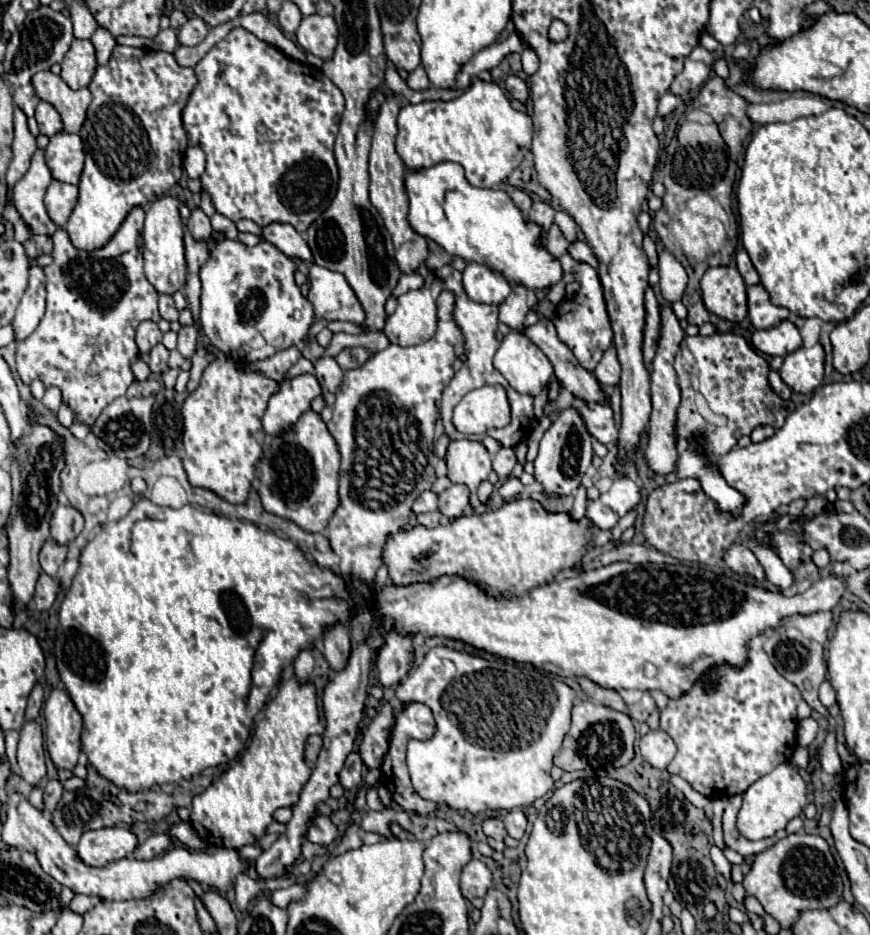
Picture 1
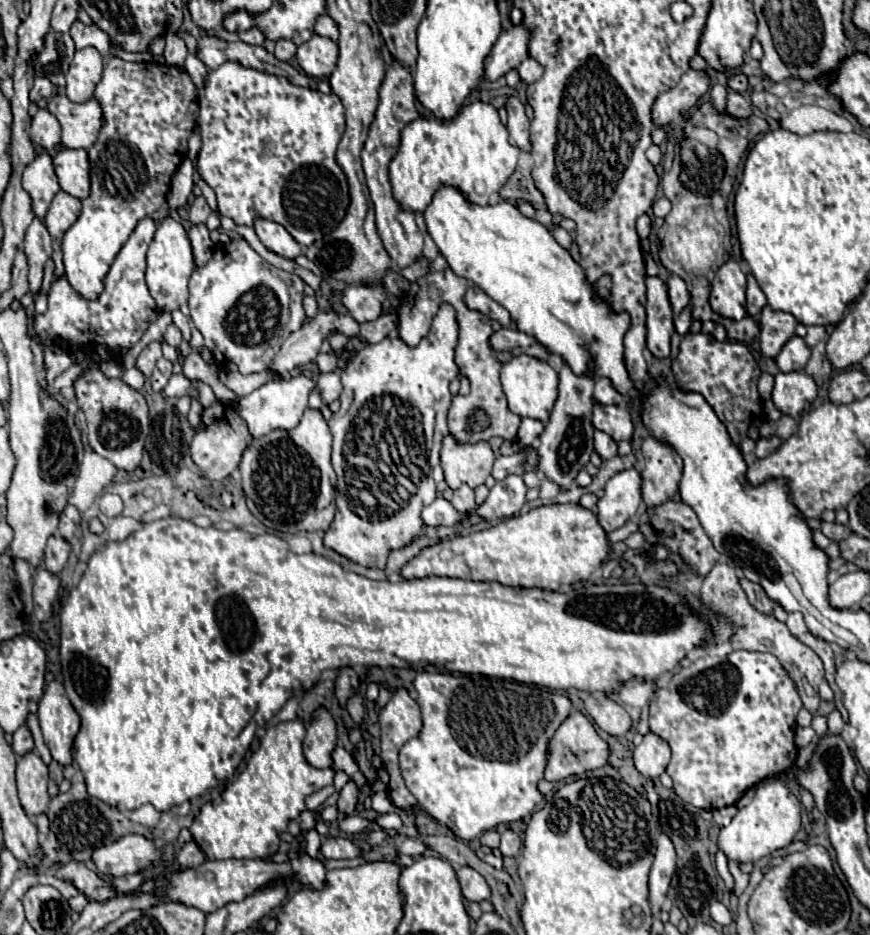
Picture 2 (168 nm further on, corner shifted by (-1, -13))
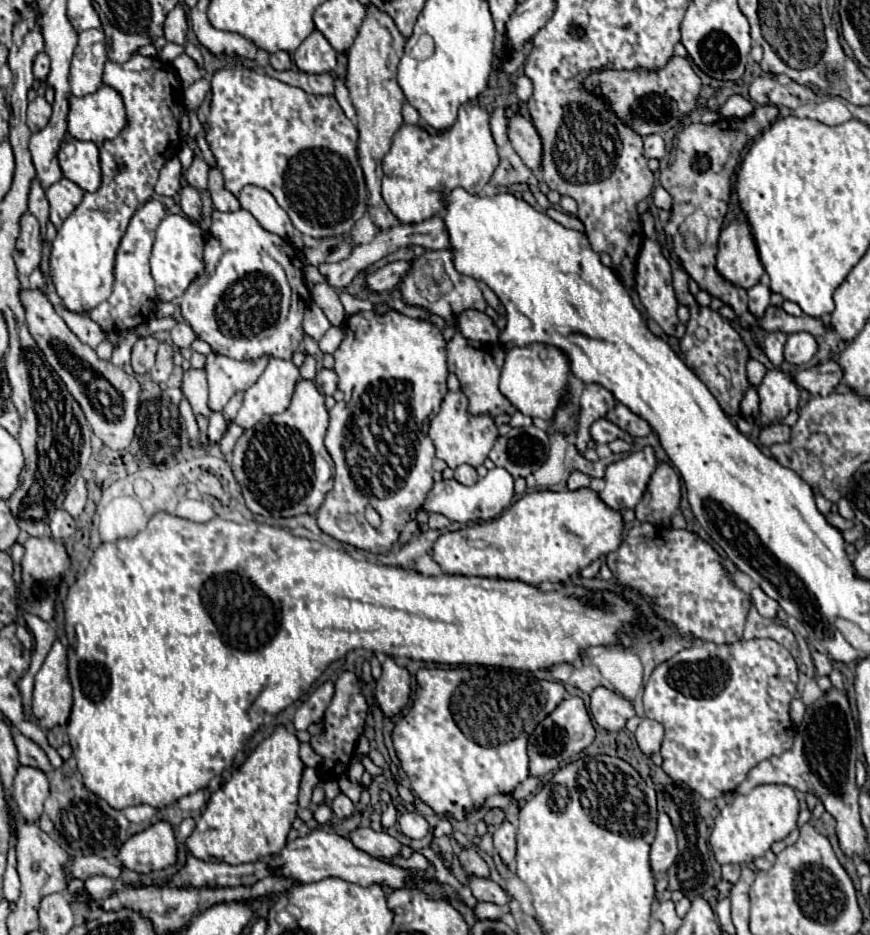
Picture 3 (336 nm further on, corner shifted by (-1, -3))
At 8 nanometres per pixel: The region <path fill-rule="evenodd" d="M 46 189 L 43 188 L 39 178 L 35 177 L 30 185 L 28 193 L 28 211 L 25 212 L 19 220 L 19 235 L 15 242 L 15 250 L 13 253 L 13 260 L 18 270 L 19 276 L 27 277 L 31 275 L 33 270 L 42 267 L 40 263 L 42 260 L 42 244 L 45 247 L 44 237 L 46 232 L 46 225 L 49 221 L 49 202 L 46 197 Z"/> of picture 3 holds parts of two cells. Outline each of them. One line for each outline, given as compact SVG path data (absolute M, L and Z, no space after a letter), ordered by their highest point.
M35 177L28 193L28 211L38 218L41 226L41 237L45 237L46 225L49 221L49 202L39 178Z
M26 211L19 220L19 235L15 242L13 260L19 276L27 277L33 270L42 267L42 244L45 247L44 238L41 237L41 226L38 218Z

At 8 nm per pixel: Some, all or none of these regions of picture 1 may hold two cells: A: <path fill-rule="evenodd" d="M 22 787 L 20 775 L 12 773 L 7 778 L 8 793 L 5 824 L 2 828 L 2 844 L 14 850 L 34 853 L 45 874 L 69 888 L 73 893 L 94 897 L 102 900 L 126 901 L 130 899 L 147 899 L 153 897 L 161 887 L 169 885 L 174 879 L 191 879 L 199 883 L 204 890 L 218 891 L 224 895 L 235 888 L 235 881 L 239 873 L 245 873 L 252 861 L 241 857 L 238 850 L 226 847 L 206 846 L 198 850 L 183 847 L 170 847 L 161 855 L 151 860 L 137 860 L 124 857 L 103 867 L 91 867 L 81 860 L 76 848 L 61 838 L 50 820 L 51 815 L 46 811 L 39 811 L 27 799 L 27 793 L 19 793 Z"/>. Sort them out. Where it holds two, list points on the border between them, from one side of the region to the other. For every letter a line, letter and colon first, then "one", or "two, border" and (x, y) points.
A: one

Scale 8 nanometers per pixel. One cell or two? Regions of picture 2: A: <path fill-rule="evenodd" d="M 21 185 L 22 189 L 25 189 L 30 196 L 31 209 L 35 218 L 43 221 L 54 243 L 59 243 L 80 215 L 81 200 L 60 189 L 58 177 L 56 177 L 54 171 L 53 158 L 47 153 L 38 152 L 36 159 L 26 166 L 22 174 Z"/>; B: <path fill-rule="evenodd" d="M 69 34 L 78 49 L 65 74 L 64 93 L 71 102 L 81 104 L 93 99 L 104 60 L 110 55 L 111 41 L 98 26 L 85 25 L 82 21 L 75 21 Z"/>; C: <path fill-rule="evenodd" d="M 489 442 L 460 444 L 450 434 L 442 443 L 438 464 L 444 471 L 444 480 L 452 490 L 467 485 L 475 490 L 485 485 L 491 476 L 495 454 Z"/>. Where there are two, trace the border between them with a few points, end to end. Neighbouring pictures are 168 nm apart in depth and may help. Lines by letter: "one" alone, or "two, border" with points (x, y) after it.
A: two, border (61, 189), (50, 200), (43, 221)
B: two, border (78, 48), (91, 46), (103, 60)
C: one

